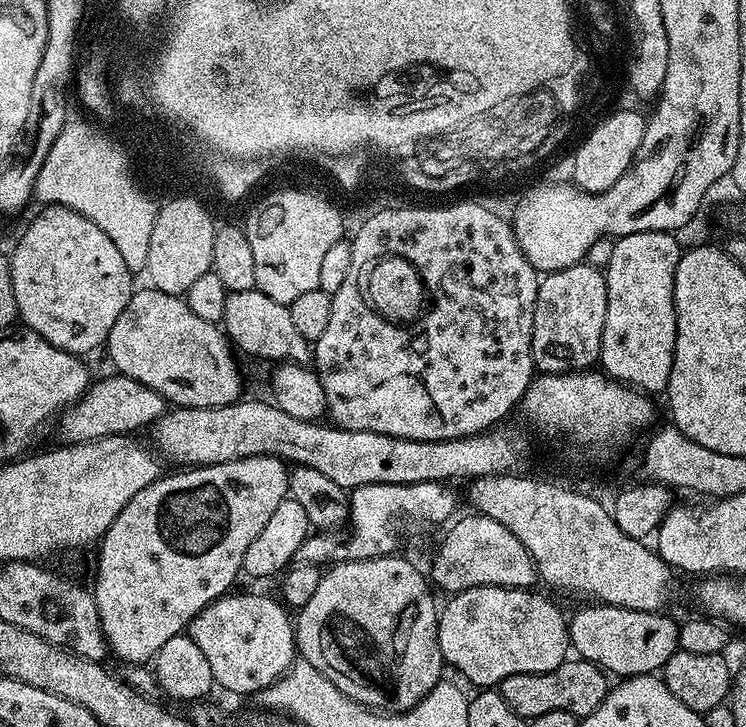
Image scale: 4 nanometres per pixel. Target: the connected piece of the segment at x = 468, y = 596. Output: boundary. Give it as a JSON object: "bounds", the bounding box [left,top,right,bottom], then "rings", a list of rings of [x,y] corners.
{"bounds":[438,584,570,690],"rings":[[[483,584],[468,588],[451,597],[448,605],[438,612],[438,642],[449,669],[457,668],[466,679],[480,690],[499,686],[510,674],[542,674],[554,670],[570,656],[568,620],[544,596],[527,588],[500,588]]]}

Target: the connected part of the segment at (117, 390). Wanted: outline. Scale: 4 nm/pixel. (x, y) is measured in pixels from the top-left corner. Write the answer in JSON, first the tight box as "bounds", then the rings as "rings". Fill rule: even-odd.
{"bounds":[60,374,166,444],"rings":[[[111,374],[105,380],[89,383],[84,395],[75,404],[63,409],[60,420],[60,432],[69,444],[81,444],[87,440],[101,440],[107,436],[126,436],[139,433],[139,428],[147,429],[156,423],[166,411],[166,401],[162,394],[142,386],[142,382],[134,382],[134,378]]]}

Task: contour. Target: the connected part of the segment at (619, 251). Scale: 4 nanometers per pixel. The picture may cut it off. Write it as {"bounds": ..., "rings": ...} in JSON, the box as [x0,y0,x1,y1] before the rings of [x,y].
{"bounds":[599,232,682,394],"rings":[[[639,232],[619,237],[604,272],[608,287],[606,322],[602,330],[599,367],[605,376],[645,394],[663,393],[668,386],[674,346],[676,345],[676,307],[674,306],[674,274],[682,255],[682,247],[671,232]]]}

